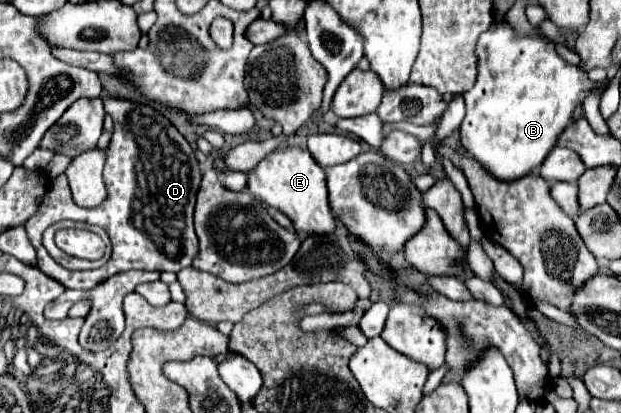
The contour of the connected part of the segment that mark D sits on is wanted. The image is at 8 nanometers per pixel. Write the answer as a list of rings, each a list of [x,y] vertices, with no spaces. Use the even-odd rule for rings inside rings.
[[[108,97],[104,99],[104,109],[114,119],[114,133],[104,165],[104,183],[108,189],[106,201],[96,209],[78,207],[72,199],[67,177],[62,173],[52,181],[36,215],[24,225],[38,255],[38,269],[52,279],[60,279],[68,289],[90,289],[128,269],[178,273],[180,269],[190,267],[198,253],[192,211],[202,171],[192,147],[162,113],[148,105]],[[67,219],[97,225],[108,233],[112,241],[112,257],[106,265],[100,269],[71,271],[48,254],[42,245],[42,233],[46,227]]]

